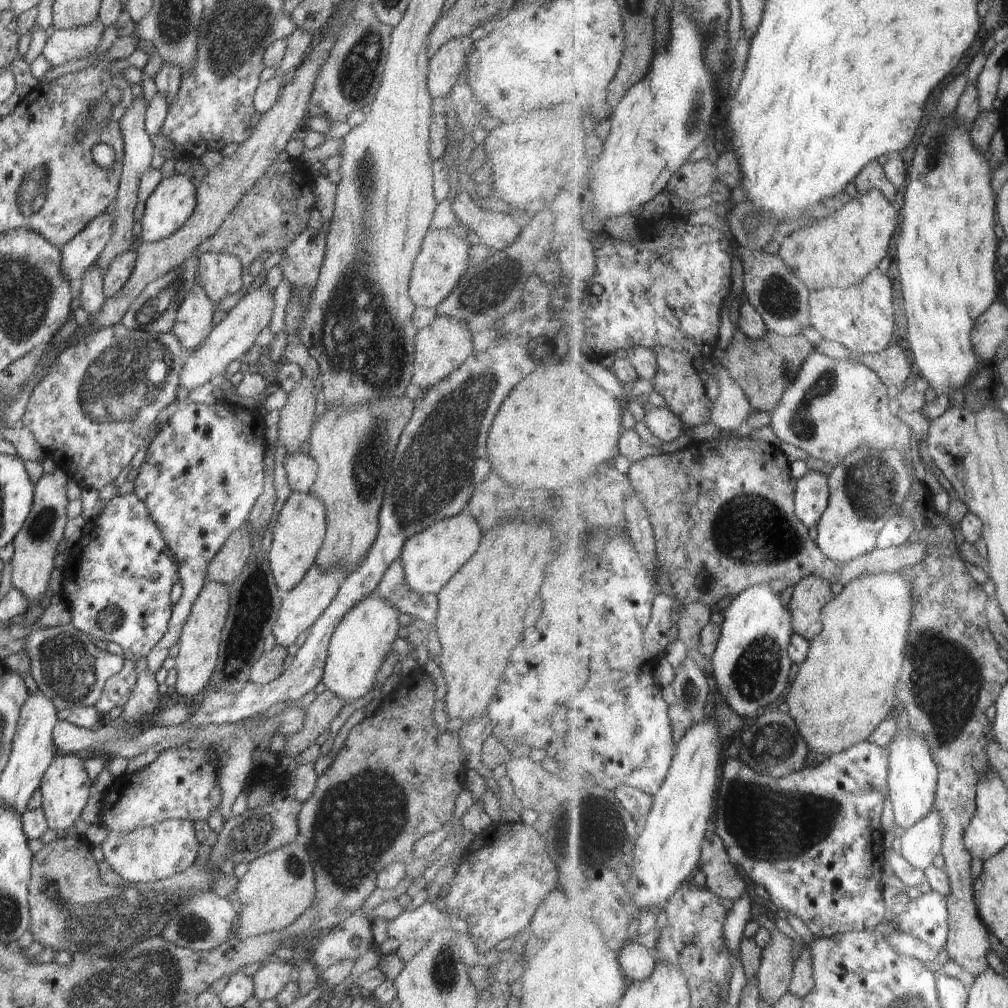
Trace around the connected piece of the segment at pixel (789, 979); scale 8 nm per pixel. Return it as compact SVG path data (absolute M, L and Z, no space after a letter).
M776 930L772 933L772 941L764 948L758 976L761 993L772 1006L791 992L796 963L792 962L792 943L792 938Z

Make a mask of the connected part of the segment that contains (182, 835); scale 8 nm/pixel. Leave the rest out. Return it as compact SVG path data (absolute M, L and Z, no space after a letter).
M168 819L154 826L131 831L110 831L102 843L106 862L130 883L153 883L169 879L192 866L198 854L200 843L196 839L191 822Z

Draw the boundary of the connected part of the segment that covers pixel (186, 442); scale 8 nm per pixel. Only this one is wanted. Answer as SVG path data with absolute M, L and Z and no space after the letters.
M235 400L214 401L214 404L186 401L168 420L161 422L146 450L144 460L134 471L133 493L144 502L149 515L159 528L164 544L173 554L178 565L182 596L172 607L168 630L146 657L147 668L155 673L168 651L179 642L184 623L188 620L192 605L204 588L209 560L224 546L231 532L246 525L252 505L265 490L265 457L270 444L266 440L264 416L258 408L247 408Z

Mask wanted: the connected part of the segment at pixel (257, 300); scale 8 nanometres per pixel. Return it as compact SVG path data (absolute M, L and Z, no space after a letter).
M265 283L241 296L238 304L231 308L225 318L212 329L202 348L193 350L193 353L187 357L179 374L179 384L192 392L204 383L208 383L212 377L225 374L226 367L232 361L240 360L254 346L258 334L270 324L273 308L273 292Z

